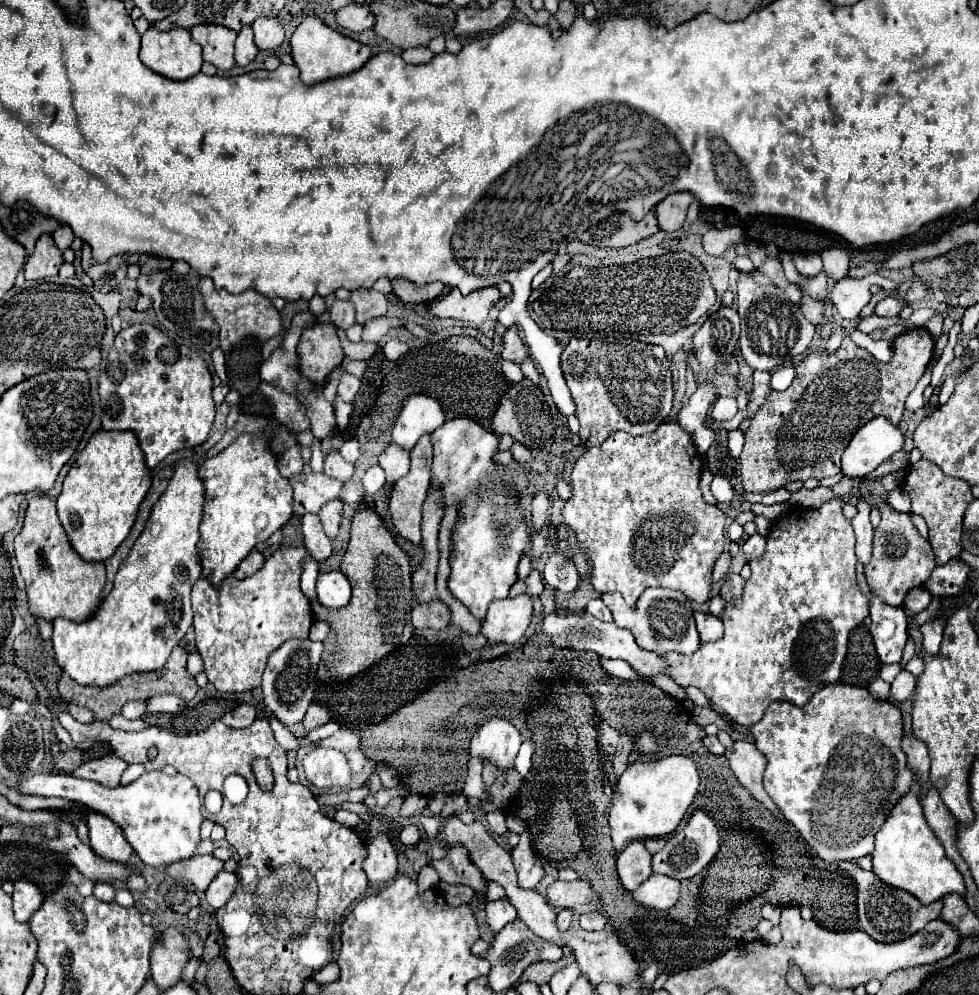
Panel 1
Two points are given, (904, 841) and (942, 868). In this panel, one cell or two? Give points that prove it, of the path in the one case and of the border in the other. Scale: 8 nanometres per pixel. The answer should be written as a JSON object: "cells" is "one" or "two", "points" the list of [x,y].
{"cells":"one","points":[[917,865]]}

